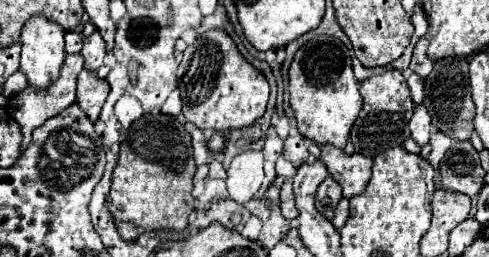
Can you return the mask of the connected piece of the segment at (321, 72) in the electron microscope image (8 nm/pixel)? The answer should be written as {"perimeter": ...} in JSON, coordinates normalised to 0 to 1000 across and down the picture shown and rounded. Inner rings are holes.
{"perimeter":[[[654,136],[622,167],[593,253],[593,409],[609,471],[609,510],[650,564],[675,556],[703,580],[716,494],[740,424],[732,315],[720,284],[716,191],[683,144]]]}

